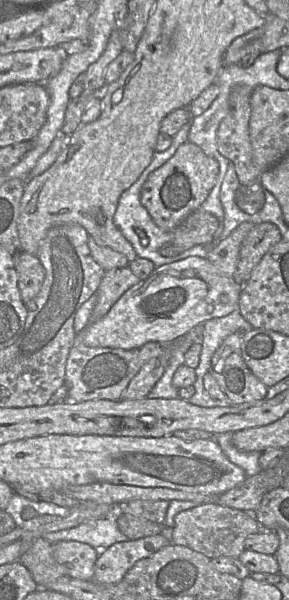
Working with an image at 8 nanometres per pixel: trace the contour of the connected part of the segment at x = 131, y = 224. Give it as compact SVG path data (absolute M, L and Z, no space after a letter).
M191 120L186 123L173 137L169 148L163 152L154 152L154 155L147 166L142 172L139 178L125 190L119 198L116 212L113 217L114 224L119 228L124 237L132 244L137 256L139 258L149 259L156 268L169 264L174 261L184 259L189 256L198 256L206 258L208 254L209 245L197 245L175 256L163 256L160 254L160 248L169 241L169 231L164 231L159 228L152 220L150 214L146 208L142 205L140 199L140 193L143 184L146 182L148 176L156 169L161 167L166 161L168 161L174 153L177 151L180 145L188 141L188 135L191 129Z

